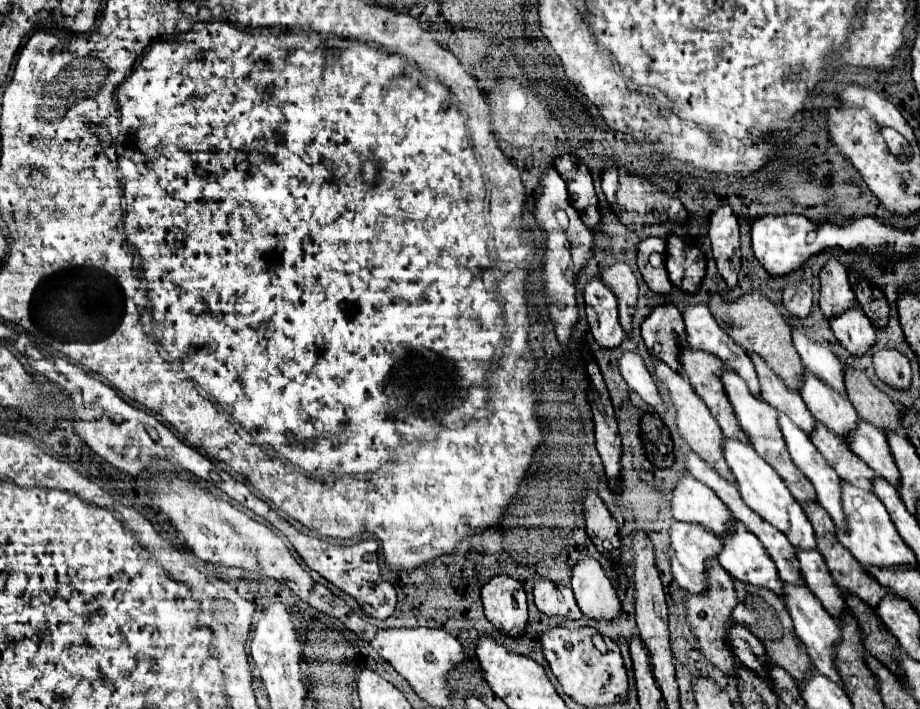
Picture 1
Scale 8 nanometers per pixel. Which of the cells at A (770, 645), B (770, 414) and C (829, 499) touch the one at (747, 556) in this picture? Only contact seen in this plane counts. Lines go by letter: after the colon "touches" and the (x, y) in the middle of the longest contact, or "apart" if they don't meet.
A: touches (759, 587)
B: apart
C: apart

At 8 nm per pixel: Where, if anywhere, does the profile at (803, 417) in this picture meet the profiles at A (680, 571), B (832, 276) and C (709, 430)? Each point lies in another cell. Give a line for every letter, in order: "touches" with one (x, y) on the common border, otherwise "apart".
A: apart
B: apart
C: apart

